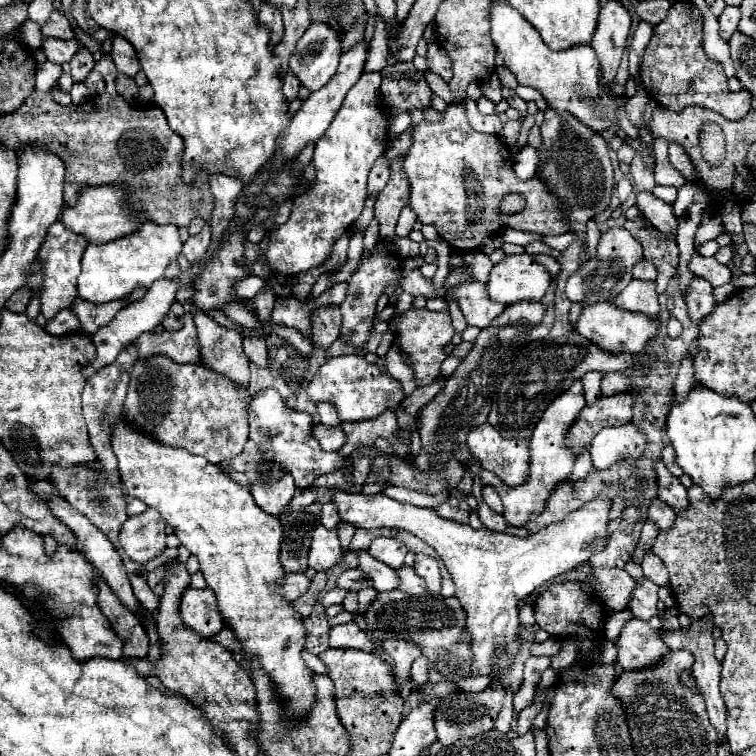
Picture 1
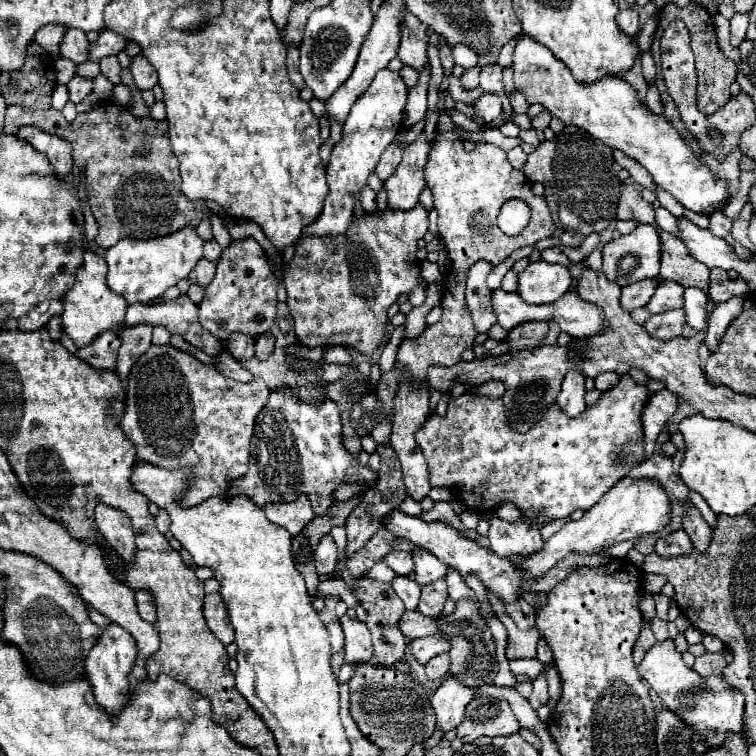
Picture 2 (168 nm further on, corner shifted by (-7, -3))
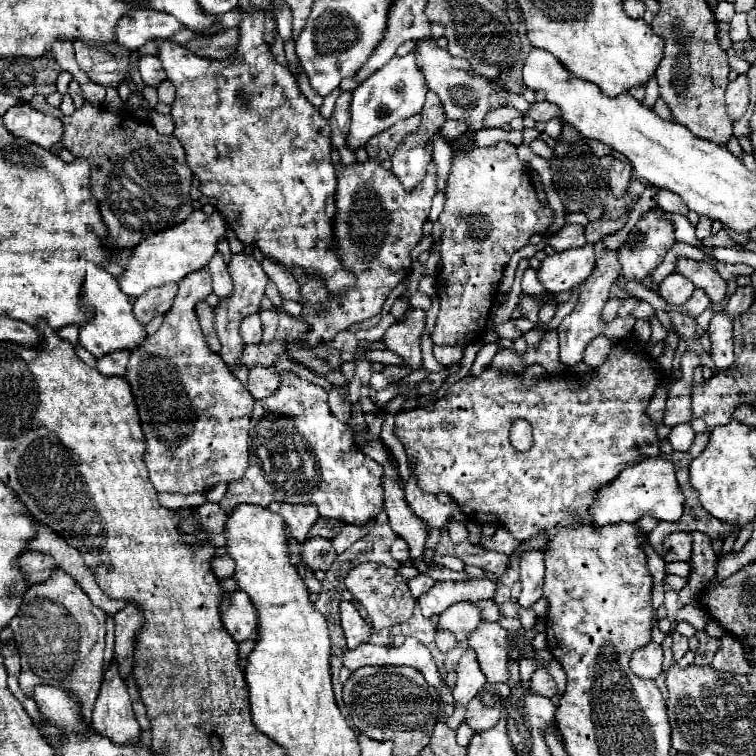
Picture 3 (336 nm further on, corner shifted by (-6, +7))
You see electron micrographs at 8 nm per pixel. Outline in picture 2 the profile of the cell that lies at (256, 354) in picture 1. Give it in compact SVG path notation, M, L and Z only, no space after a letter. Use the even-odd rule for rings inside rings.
M264 333L256 341L256 359L268 359L274 351L274 337L270 333Z

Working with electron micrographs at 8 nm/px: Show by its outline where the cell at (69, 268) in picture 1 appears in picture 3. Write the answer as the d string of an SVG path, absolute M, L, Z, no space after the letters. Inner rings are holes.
M95 265L87 267L87 277L83 285L83 303L95 311L95 317L81 327L79 339L81 345L95 357L105 357L115 351L133 351L147 339L145 327L135 319L131 311L129 297L119 289L119 283L113 275L109 275L105 269L99 269Z

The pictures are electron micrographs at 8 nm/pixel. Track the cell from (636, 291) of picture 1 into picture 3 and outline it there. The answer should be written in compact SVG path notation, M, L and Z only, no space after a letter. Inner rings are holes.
M671 273L669 277L665 277L661 281L659 291L661 291L661 297L667 303L671 303L671 305L685 305L689 301L691 293L695 291L695 285L687 277L683 277L679 273Z

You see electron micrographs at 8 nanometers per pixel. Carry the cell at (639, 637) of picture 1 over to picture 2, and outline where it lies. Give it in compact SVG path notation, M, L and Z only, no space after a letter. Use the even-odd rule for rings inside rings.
M672 639L658 641L656 645L652 645L646 651L642 663L638 665L638 673L658 693L658 697L668 709L676 711L684 719L684 723L698 729L700 735L708 739L708 749L722 743L728 731L742 735L744 697L740 695L740 691L736 691L734 687L728 687L724 677L698 675L692 667L684 663L682 653L676 651Z

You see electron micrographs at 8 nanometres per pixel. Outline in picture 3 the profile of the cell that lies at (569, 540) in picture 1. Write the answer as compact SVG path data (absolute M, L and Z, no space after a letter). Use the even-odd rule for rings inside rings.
M661 457L643 459L621 471L621 475L607 487L603 487L591 507L591 517L597 525L609 523L635 523L643 515L657 517L661 521L677 521L685 509L685 495L675 477L675 465Z

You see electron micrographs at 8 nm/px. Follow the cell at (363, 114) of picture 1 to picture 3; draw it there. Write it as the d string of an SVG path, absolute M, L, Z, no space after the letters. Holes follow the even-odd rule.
M409 53L405 57L393 57L387 65L383 65L383 69L375 71L353 91L351 131L347 139L349 147L361 147L375 133L381 133L383 129L395 125L401 119L421 113L427 91L429 89L425 85L425 75L415 61L415 53Z

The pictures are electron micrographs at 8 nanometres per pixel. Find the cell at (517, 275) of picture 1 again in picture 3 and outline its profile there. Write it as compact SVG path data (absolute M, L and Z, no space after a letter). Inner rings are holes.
M583 245L579 249L567 249L545 257L539 267L539 281L553 295L569 291L581 285L595 269L593 245Z

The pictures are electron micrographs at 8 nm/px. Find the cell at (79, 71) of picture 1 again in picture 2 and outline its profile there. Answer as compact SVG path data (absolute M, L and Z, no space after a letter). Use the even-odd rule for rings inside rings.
M76 75L70 83L68 83L68 91L70 91L70 101L72 103L80 103L84 99L84 95L92 93L94 89L94 79L88 77L80 77Z

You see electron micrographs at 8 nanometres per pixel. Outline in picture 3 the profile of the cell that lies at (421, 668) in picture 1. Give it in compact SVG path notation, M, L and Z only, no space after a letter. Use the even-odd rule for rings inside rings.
M439 631L437 633L437 647L441 651L451 651L455 647L455 643L457 643L457 639L451 631Z

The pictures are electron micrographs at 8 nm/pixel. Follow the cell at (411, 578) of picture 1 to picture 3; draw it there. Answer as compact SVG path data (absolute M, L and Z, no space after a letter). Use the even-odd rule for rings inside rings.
M469 577L467 581L439 581L433 589L419 597L419 607L425 617L433 617L443 613L449 605L459 601L483 601L493 599L497 593L497 583L487 577Z

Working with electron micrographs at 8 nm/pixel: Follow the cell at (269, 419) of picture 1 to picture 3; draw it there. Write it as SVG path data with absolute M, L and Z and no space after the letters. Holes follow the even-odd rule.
M283 371L283 381L287 381L287 385L283 385L279 393L255 401L249 429L249 467L243 479L229 483L229 491L219 505L225 509L225 513L233 513L235 505L241 503L251 503L259 507L267 507L271 501L305 505L311 503L319 507L319 515L323 519L335 519L351 525L367 525L383 509L383 467L357 449L351 427L347 423L341 423L331 413L325 389L301 381L287 371Z

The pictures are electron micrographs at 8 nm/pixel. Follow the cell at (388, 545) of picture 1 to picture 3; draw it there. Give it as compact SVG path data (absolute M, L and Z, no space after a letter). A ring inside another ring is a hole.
M397 537L397 539L393 541L393 545L391 545L391 555L393 555L393 559L397 559L399 563L409 561L409 549L407 549L407 543L405 543L401 537Z

